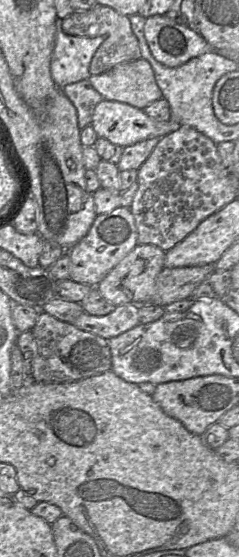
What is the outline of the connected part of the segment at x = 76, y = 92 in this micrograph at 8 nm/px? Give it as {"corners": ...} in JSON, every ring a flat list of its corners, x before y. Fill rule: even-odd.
{"corners":[[89,79,68,84,62,91,76,108,80,131,91,125,94,109,104,98]]}

